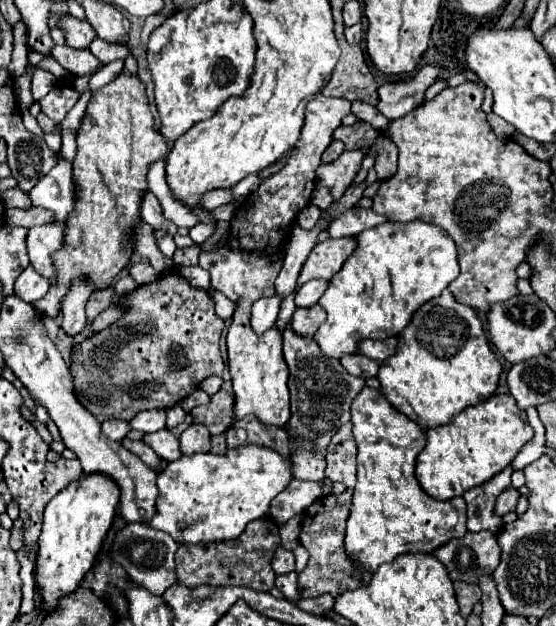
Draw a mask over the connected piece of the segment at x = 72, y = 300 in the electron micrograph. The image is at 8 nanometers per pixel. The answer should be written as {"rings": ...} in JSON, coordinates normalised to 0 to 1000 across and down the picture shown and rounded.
{"rings":[[[137,449],[137,455],[129,455],[129,462],[119,468],[115,487],[112,487],[112,503],[115,503],[112,526],[119,535],[133,538],[133,535],[147,532],[147,526],[158,513],[151,503],[151,487],[162,471],[165,471],[165,462],[158,462],[158,455],[151,455],[151,449]]]}

